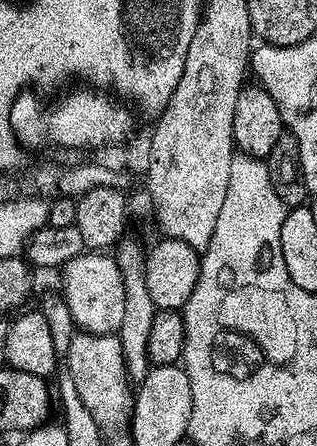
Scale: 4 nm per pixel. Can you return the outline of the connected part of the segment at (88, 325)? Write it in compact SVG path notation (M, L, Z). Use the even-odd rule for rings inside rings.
M83 252L66 263L61 271L64 295L75 327L89 334L113 334L124 317L124 280L113 257L106 252Z

